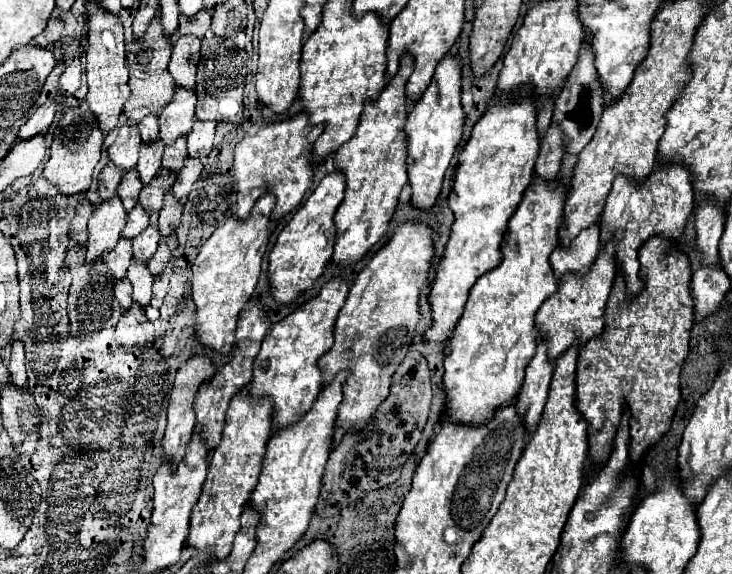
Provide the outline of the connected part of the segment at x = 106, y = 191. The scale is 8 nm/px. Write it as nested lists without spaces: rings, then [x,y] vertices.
[[[108,164],[100,176],[98,176],[98,194],[102,200],[110,200],[116,194],[116,188],[122,180],[124,172],[120,168],[114,168],[114,164]]]

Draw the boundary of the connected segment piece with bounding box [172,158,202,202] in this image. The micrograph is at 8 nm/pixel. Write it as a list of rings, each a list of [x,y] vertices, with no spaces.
[[[188,158],[184,168],[178,172],[178,178],[176,178],[174,186],[172,186],[172,194],[174,194],[176,200],[182,202],[190,194],[190,190],[194,186],[194,182],[198,180],[200,172],[202,172],[202,162],[194,160],[194,158]]]

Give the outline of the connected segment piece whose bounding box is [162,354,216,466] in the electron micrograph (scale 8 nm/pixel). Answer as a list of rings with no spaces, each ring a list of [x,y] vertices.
[[[206,354],[190,356],[186,362],[180,364],[180,368],[176,372],[176,380],[174,380],[174,388],[170,392],[170,404],[168,404],[168,426],[166,426],[166,434],[164,434],[164,440],[162,440],[162,446],[166,450],[166,460],[172,466],[176,466],[182,460],[182,456],[186,452],[186,446],[190,442],[192,430],[196,426],[196,416],[194,416],[196,392],[198,392],[200,384],[204,380],[208,380],[214,372],[216,372],[216,366],[214,366],[214,362]]]

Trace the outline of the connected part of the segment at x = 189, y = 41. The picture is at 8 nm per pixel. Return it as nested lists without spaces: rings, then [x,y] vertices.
[[[196,36],[178,38],[172,44],[172,58],[168,64],[168,72],[176,80],[176,86],[188,90],[196,88],[200,50],[202,50],[202,40]]]

